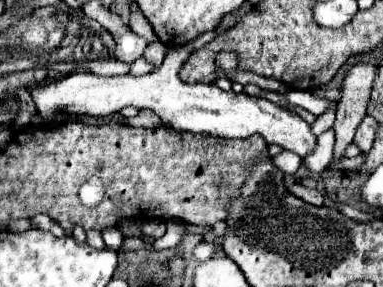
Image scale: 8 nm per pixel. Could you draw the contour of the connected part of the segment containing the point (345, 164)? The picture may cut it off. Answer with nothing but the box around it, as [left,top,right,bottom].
[327,153,363,171]

